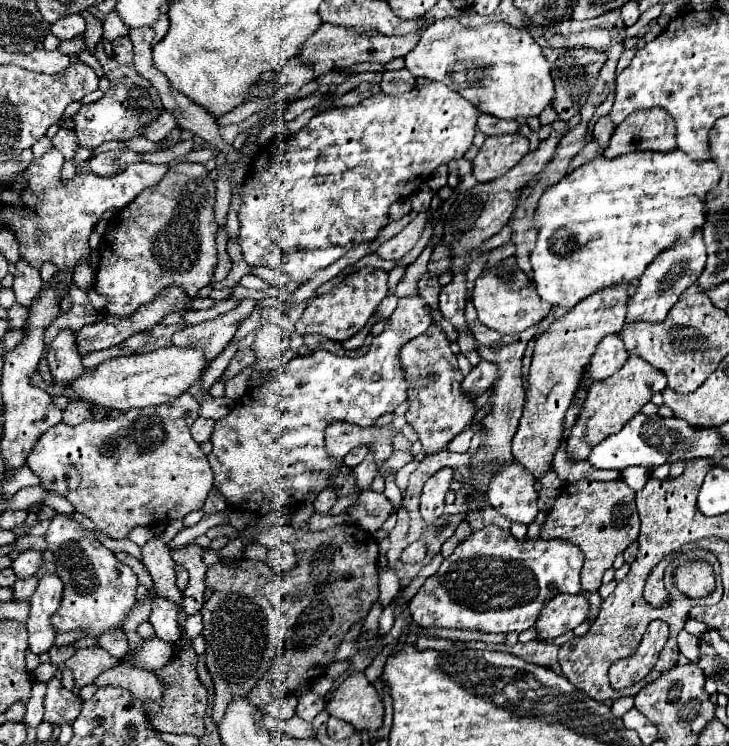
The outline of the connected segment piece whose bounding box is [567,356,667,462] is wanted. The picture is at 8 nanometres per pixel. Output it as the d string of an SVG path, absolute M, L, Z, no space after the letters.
M629 356L627 364L611 376L607 382L593 382L593 386L587 392L585 404L581 408L581 414L573 428L567 434L567 456L573 462L587 460L593 446L603 442L607 436L619 432L635 414L641 412L641 408L651 400L653 394L663 392L667 386L667 378L659 374L649 362L643 362L637 356Z

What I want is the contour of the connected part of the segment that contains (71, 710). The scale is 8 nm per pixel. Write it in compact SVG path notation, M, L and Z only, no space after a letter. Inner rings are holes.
M59 678L49 680L43 722L49 722L51 726L73 724L81 712L81 706L83 706L83 700L77 694L65 690Z

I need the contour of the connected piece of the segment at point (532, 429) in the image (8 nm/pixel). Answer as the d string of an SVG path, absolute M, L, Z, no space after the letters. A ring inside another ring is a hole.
M615 286L615 290L601 290L599 294L585 298L579 306L557 318L535 342L523 416L513 438L513 460L525 466L535 480L553 470L553 456L565 438L565 412L579 390L581 376L589 366L597 344L607 334L617 334L625 324L627 288L629 286Z

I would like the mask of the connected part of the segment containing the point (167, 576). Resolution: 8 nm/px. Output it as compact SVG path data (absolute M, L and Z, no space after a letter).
M171 520L163 536L151 538L143 546L143 564L145 564L145 568L149 570L149 574L153 578L157 596L165 598L165 600L169 600L177 606L177 620L179 620L179 628L183 630L187 614L183 612L183 606L181 606L183 594L175 586L175 562L173 562L171 552L167 548L167 542L171 538L175 538L181 528L183 528L183 520Z

